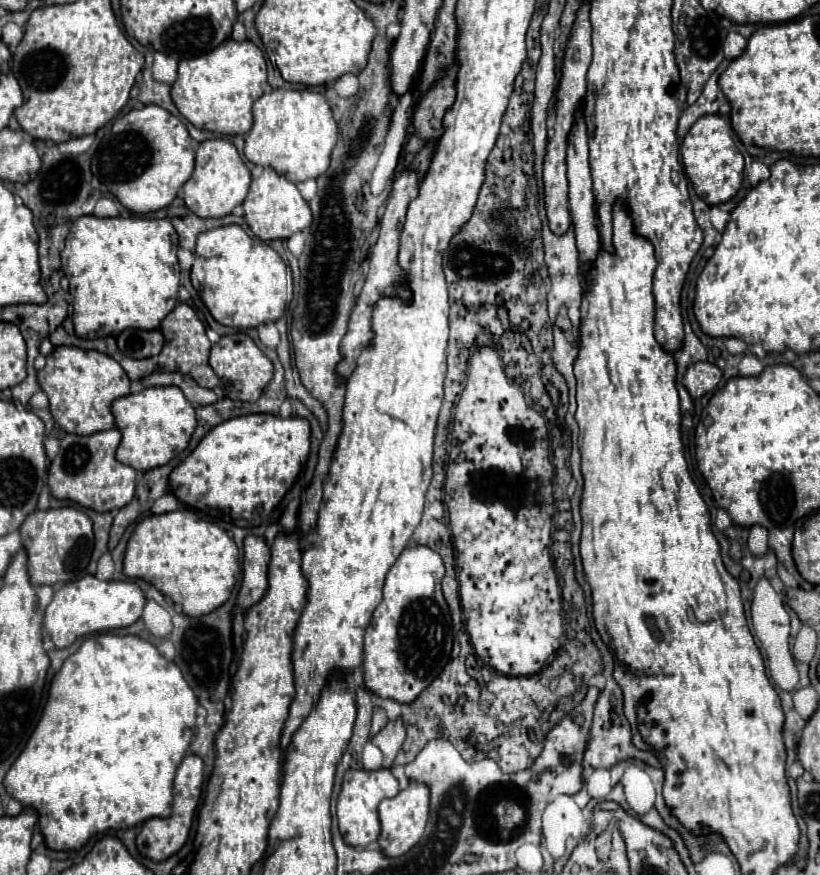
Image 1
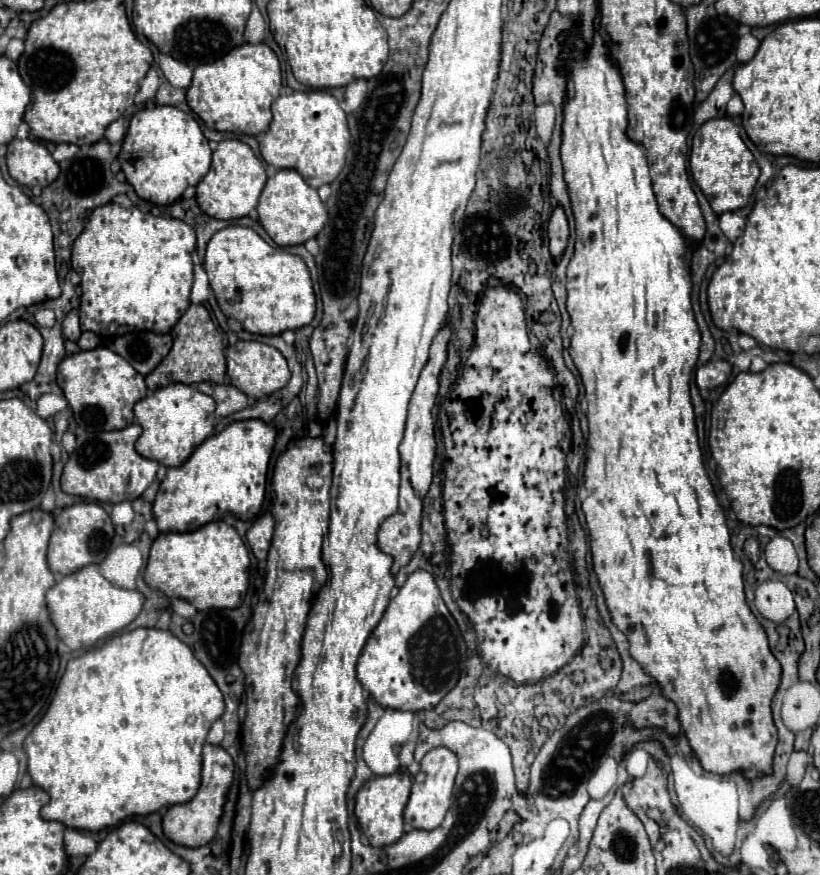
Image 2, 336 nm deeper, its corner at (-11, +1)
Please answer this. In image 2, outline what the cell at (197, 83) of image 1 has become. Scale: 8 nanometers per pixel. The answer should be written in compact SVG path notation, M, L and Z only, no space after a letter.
M242 44L230 50L224 58L202 64L194 70L192 84L188 88L188 106L200 116L200 120L214 130L256 136L266 132L272 122L270 104L278 98L282 86L280 62L274 50L266 44Z

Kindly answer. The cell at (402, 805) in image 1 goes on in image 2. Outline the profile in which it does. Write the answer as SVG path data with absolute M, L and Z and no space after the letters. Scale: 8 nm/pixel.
M438 746L432 748L420 762L420 772L414 776L414 784L412 784L412 794L408 800L408 806L404 810L404 820L408 824L412 824L418 830L434 830L442 824L448 806L450 806L450 798L452 798L452 788L454 788L454 778L458 772L458 758L456 754L446 748L446 746Z

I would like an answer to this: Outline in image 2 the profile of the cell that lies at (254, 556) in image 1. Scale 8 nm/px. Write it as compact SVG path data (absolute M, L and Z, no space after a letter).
M270 512L262 514L246 532L246 540L254 552L254 556L258 560L266 560L268 548L270 548L270 540L272 540L272 532L274 532L274 518Z

